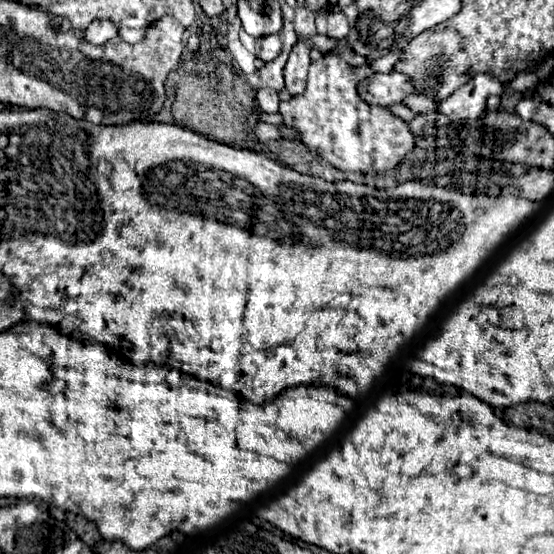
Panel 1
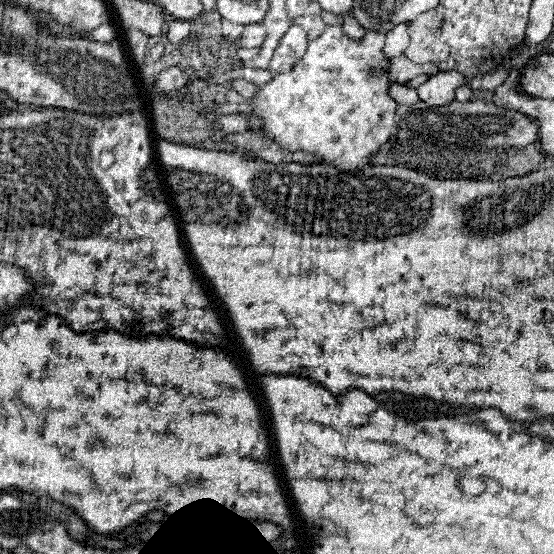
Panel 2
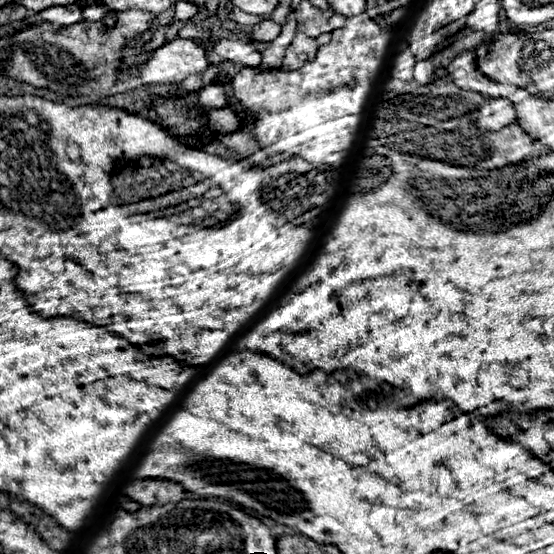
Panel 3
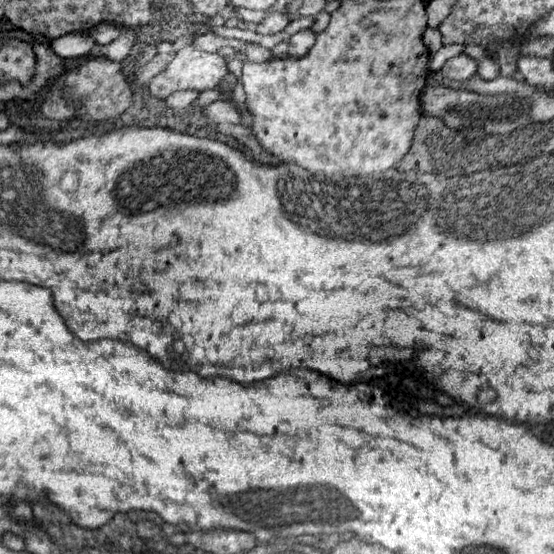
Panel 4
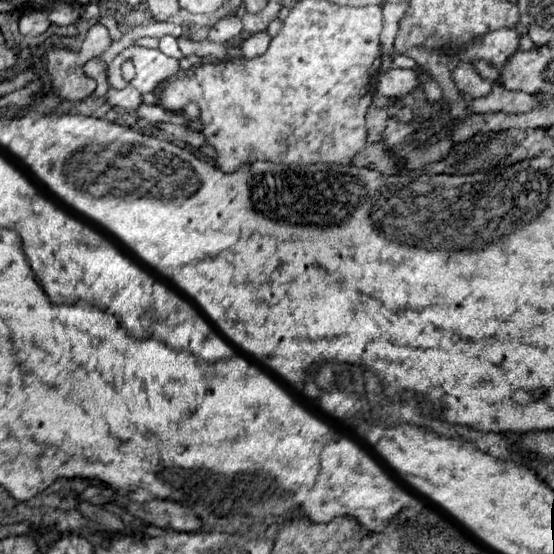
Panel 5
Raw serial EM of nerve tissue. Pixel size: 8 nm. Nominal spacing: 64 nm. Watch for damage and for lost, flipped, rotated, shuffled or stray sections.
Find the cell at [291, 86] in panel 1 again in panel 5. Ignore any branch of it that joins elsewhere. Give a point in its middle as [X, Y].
[257, 44]

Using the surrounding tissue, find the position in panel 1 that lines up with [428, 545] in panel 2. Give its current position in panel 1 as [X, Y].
[424, 535]

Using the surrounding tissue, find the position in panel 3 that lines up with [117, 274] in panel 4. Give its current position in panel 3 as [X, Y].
[100, 262]

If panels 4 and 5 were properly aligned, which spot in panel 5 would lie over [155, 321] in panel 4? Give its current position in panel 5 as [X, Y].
[130, 278]

